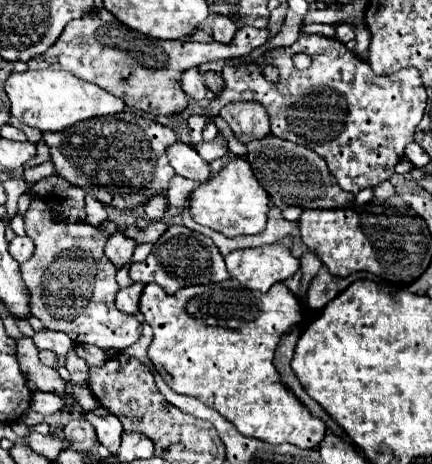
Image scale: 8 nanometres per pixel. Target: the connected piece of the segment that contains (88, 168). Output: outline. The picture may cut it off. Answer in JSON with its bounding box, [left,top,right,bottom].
[42,113,178,213]

